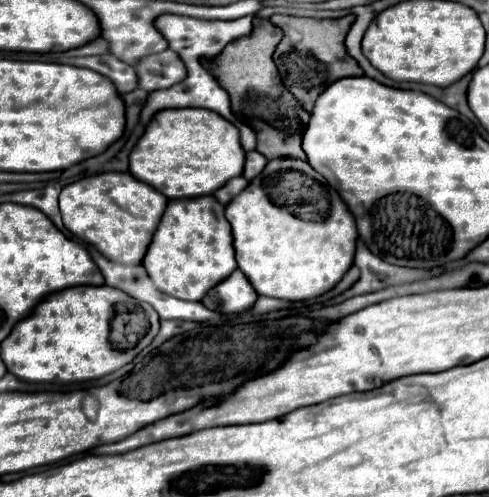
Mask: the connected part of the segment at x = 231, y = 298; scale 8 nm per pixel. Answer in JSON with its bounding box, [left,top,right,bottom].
[204,269,258,313]

